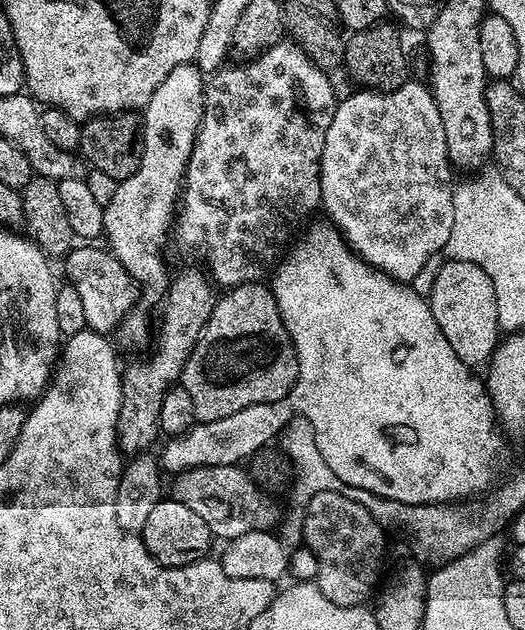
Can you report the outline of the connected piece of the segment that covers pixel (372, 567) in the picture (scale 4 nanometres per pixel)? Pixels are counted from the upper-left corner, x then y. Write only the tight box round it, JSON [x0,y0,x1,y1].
[303,491,385,607]

